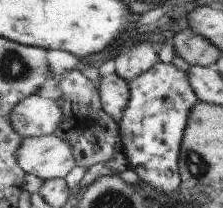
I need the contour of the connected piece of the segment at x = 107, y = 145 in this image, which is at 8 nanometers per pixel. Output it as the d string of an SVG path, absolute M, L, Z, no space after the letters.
M68 71L65 78L56 80L54 83L62 91L62 96L58 101L63 106L65 112L65 121L63 126L54 133L60 139L66 139L72 149L74 149L74 157L76 157L76 165L88 170L92 165L100 162L108 162L118 158L114 153L121 152L121 129L120 125L112 119L110 115L103 109L101 98L99 95L99 87L94 85L90 79L86 79L82 72Z

